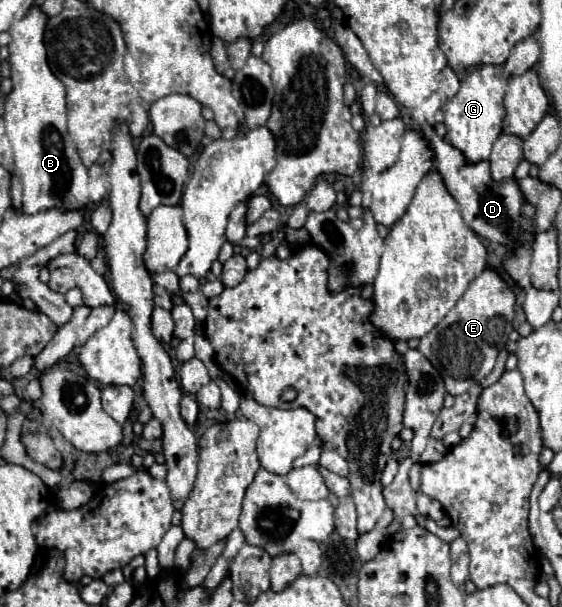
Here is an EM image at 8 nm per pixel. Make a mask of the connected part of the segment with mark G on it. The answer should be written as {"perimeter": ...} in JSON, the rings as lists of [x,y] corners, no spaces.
{"perimeter":[[[481,65],[461,81],[461,89],[447,105],[447,143],[457,147],[471,163],[489,159],[491,145],[501,135],[505,119],[503,93],[501,67]]]}

